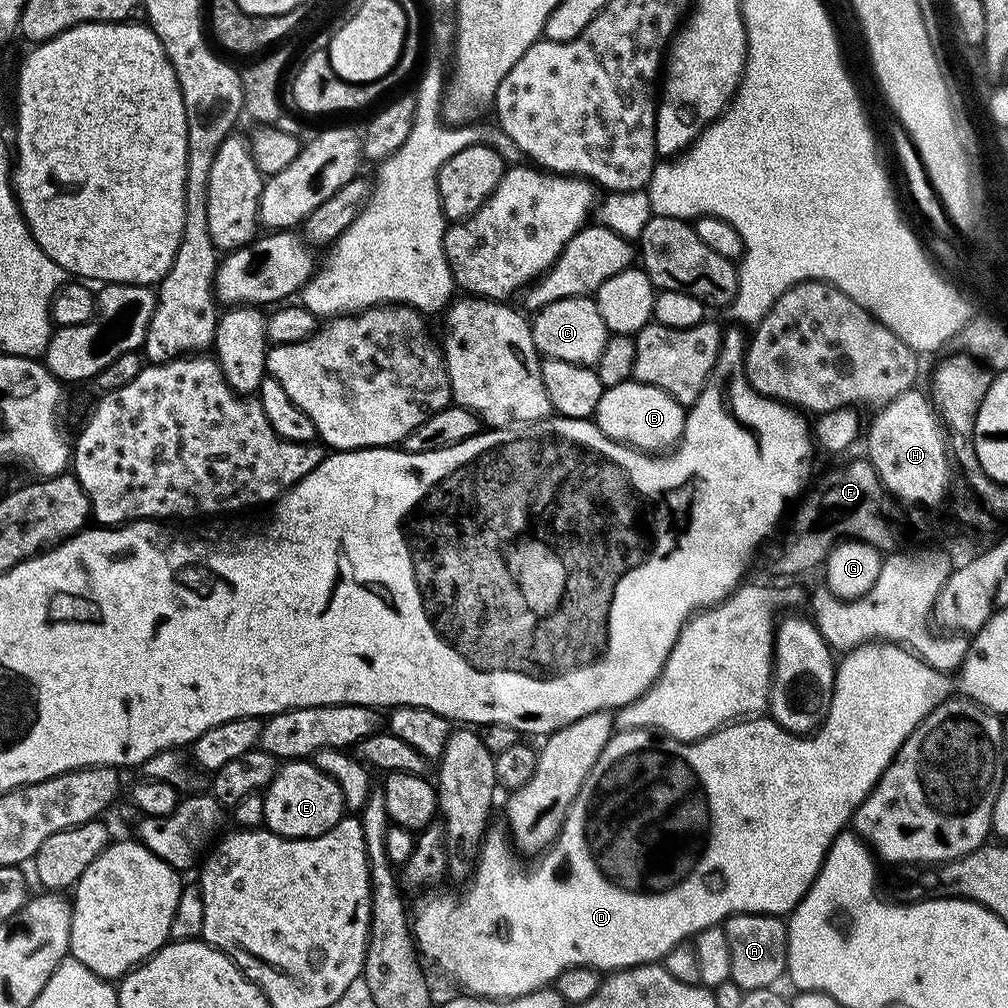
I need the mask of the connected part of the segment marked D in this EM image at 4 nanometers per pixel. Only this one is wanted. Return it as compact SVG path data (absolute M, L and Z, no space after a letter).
M869 642L869 643L866 643L866 644L859 644L859 645L858 645L858 647L856 647L856 648L849 648L849 649L847 649L847 651L845 651L845 652L844 652L844 653L843 653L843 655L841 655L841 656L844 656L844 657L842 657L842 658L841 658L841 657L839 657L839 660L838 660L838 663L837 663L837 665L836 665L836 681L835 681L835 682L834 682L834 690L833 690L833 691L832 691L832 701L831 701L831 702L830 702L830 706L829 706L829 707L828 707L828 717L826 717L826 719L825 719L825 720L824 720L824 723L823 723L823 724L821 724L821 725L820 725L820 727L819 727L819 728L817 728L817 729L816 729L816 731L815 731L815 732L813 732L813 733L811 733L811 735L809 735L809 736L808 736L808 737L807 737L807 738L805 738L805 737L804 737L804 736L803 736L803 735L800 735L800 734L793 734L793 733L791 733L791 732L785 732L785 731L784 731L784 729L783 729L783 728L778 728L778 727L776 727L776 721L775 721L775 720L773 720L773 719L771 719L771 718L744 718L744 719L741 719L741 720L740 720L740 721L739 721L739 722L733 722L733 723L731 723L731 724L725 724L725 725L724 725L724 727L723 727L723 728L720 728L720 729L719 729L719 730L718 730L718 731L717 731L717 732L712 732L712 733L711 733L711 734L709 734L709 735L708 735L708 736L703 736L703 737L702 737L702 739L701 739L701 740L694 740L694 741L691 741L691 742L689 742L689 741L686 741L686 740L673 740L673 739L672 739L672 737L670 737L670 736L666 736L666 735L663 735L663 734L657 734L657 733L656 733L656 732L655 732L655 731L652 731L652 730L649 730L649 729L646 729L646 728L626 728L626 729L623 729L623 730L620 730L620 731L617 731L617 732L616 732L616 733L615 733L615 734L613 734L613 736L612 736L612 737L611 737L611 738L610 738L610 742L609 742L609 743L608 743L608 744L607 744L607 745L606 745L606 746L605 746L605 747L604 747L604 749L603 749L603 750L602 750L602 754L601 754L601 755L600 755L600 757L599 757L599 758L598 758L598 762L594 762L594 766L593 766L593 767L592 767L592 769L591 769L591 770L590 770L590 774L589 774L589 775L588 775L588 777L587 777L587 778L586 778L586 782L582 782L582 790L578 790L578 794L577 794L577 795L576 795L576 797L575 797L575 798L574 798L574 802L573 802L573 803L572 803L572 805L571 805L571 806L570 806L570 810L569 810L569 811L568 811L568 813L567 813L567 814L566 814L566 818L565 818L565 819L564 819L564 825L563 825L563 826L562 826L562 830L561 830L561 831L560 831L560 832L559 832L559 833L558 833L558 834L557 834L557 835L556 835L556 838L555 838L555 840L553 840L553 841L552 841L552 843L551 843L551 844L549 844L549 845L548 845L548 847L547 847L547 848L545 848L545 849L544 849L544 851L543 851L543 853L542 853L542 855L541 855L541 856L540 856L540 857L539 857L539 859L537 859L537 860L540 860L540 859L541 859L541 860L540 860L540 861L538 861L538 862L537 862L537 864L536 864L536 865L534 865L534 866L533 866L533 868L528 868L528 869L526 869L526 870L525 870L525 872L512 872L512 852L513 852L513 853L514 853L514 848L513 848L513 845L512 845L512 844L511 844L511 843L510 843L510 836L509 836L509 833L508 833L508 832L507 832L507 831L505 831L505 829L504 829L504 828L503 828L503 827L500 827L500 828L501 828L501 829L500 829L500 828L495 828L495 826L492 826L492 827L489 827L489 828L488 828L488 829L487 829L487 831L485 831L485 833L484 833L484 838L483 838L483 840L481 840L481 841L480 841L480 854L479 854L479 856L477 856L477 857L476 857L476 863L475 863L475 865L474 865L474 867L473 867L473 869L472 869L472 871L471 871L471 873L470 873L470 875L469 875L469 876L468 876L468 877L467 877L467 880L466 880L466 883L468 883L468 885L466 885L466 886L465 886L465 888L464 888L464 893L462 893L462 894L461 894L461 896L460 896L460 897L456 897L456 896L451 896L451 894L450 894L450 893L448 893L448 892L436 892L436 893L434 893L434 894L433 894L433 896L428 896L428 897L426 897L426 898L425 898L425 900L424 900L424 901L422 901L422 902L421 902L421 904L420 904L420 905L418 905L418 906L417 906L417 908L416 908L416 912L415 912L415 908L414 908L414 915L413 915L413 916L412 916L412 917L411 917L411 920L410 920L410 927L411 927L411 929L412 929L412 939L413 939L413 940L414 940L414 941L415 941L415 943L416 943L416 946L417 946L417 949L418 949L418 952L419 952L419 955L420 955L420 956L421 956L421 957L423 957L423 959L424 959L424 960L425 960L425 961L427 961L427 963L428 963L428 960L429 960L429 962L430 962L430 963L432 963L432 964L433 964L433 966L434 966L434 967L436 967L436 968L441 968L441 970L442 970L442 971L444 971L444 972L445 972L445 974L446 974L446 975L448 975L448 976L449 976L449 978L450 978L450 979L452 979L452 980L453 980L453 982L454 982L454 983L456 983L456 984L461 984L461 986L462 986L462 987L464 987L464 988L461 988L461 989L463 989L463 991L464 991L464 992L465 992L465 993L468 993L468 994L471 994L471 995L473 995L473 996L481 996L481 997L488 997L488 998L490 998L490 999L492 999L492 1000L512 1000L512 999L514 999L514 998L515 998L515 997L516 997L516 996L520 996L520 995L526 995L526 994L530 994L530 993L531 993L531 992L532 992L532 991L537 991L537 990L539 990L539 989L540 989L540 988L547 988L547 987L549 987L549 985L551 985L551 984L552 984L552 983L553 983L553 982L554 982L554 981L556 981L556 979L557 979L557 978L558 978L558 974L562 974L562 973L563 973L563 972L566 972L566 971L568 971L568 969L569 969L569 968L594 968L594 969L597 969L597 970L599 970L599 971L600 971L600 972L601 972L601 973L604 973L604 974L611 974L611 973L613 973L613 972L615 972L615 971L617 971L617 970L619 970L619 969L621 969L621 968L633 968L633 967L634 967L634 966L638 966L638 965L639 965L639 964L654 964L654 963L657 963L657 962L660 962L660 961L663 961L663 959L664 959L664 956L665 956L665 954L666 954L666 953L668 953L668 952L669 952L669 951L670 951L670 950L672 950L672 949L673 949L673 948L674 948L674 946L675 946L675 945L676 945L676 944L682 944L682 943L685 943L685 941L687 941L687 940L688 940L688 939L689 939L689 938L691 938L691 937L693 937L693 936L695 936L695 935L696 935L696 933L698 933L698 932L700 932L700 931L701 931L701 930L702 930L702 929L704 929L704 928L705 928L705 927L706 927L706 926L710 926L710 925L711 925L711 924L720 924L720 923L721 923L721 922L723 922L723 921L725 921L725 920L727 920L727 919L728 919L728 917L729 917L729 916L731 916L731 915L733 915L733 914L735 914L735 913L738 913L738 912L770 912L770 913L773 913L773 914L788 914L788 913L791 913L791 911L792 911L792 909L793 909L793 908L795 908L795 907L796 907L796 905L797 905L797 904L799 904L799 903L800 903L800 899L801 899L801 898L803 898L803 896L805 896L805 895L806 895L806 894L807 894L807 892L808 892L808 888L809 888L809 886L811 886L811 884L812 884L812 883L813 883L813 882L814 882L814 878L815 878L815 877L816 877L816 875L817 875L817 874L818 874L818 873L819 873L819 872L820 872L820 867L822 867L822 865L823 865L823 864L824 864L824 855L825 855L825 854L826 854L826 853L827 853L827 852L828 852L828 847L829 847L829 846L831 846L831 844L832 844L832 840L833 840L833 838L835 838L835 837L836 837L836 836L838 836L838 835L840 835L840 833L841 833L841 832L843 832L843 831L845 831L845 828L846 828L846 825L847 825L847 824L848 824L848 823L849 823L849 821L851 821L851 819L852 819L852 817L853 817L853 816L855 816L855 815L856 815L856 808L857 808L857 807L858 807L858 805L859 805L859 804L860 804L860 803L861 803L861 802L863 802L863 800L865 800L865 798L867 798L867 797L868 797L868 795L869 795L869 794L871 794L871 793L872 793L872 788L873 788L873 786L875 786L875 784L876 784L876 783L877 783L877 782L878 782L878 778L879 778L879 777L880 777L880 776L881 776L881 775L882 775L882 773L884 773L884 772L885 772L885 770L886 770L886 769L888 769L888 763L889 763L889 762L890 762L890 761L891 761L891 760L892 760L892 759L894 759L894 757L895 757L895 756L896 756L896 751L898 751L898 749L899 749L899 748L900 748L900 747L902 747L902 746L903 746L903 745L904 745L904 740L905 740L905 738L907 738L907 736L909 736L909 734L911 734L911 733L912 733L912 731L913 731L913 730L914 730L914 729L916 729L916 728L917 728L917 727L918 727L918 725L919 725L919 724L921 724L921 722L923 722L923 721L924 721L924 720L925 720L925 719L926 719L926 718L927 718L927 716L928 716L928 715L930 715L930 713L931 713L931 712L932 712L932 711L934 711L934 710L935 710L935 708L937 708L937 707L938 707L938 705L940 705L940 703L942 703L942 701L944 701L944 700L946 700L946 699L949 699L949 697L951 697L951 696L952 696L952 695L953 695L953 692L952 692L952 679L953 679L953 677L952 677L952 676L951 676L951 675L949 675L949 673L947 673L947 672L939 672L939 671L938 671L938 670L934 670L934 669L933 669L933 668L931 668L931 666L929 666L929 665L928 665L928 664L927 664L927 663L926 663L926 661L925 661L925 660L922 660L922 659L920 659L920 657L919 657L919 656L917 656L917 655L916 655L916 653L915 653L915 652L913 652L913 651L911 651L911 650L909 650L909 649L907 649L907 648L905 648L905 647L903 647L903 646L901 646L901 645L899 645L899 644L889 644L889 643L887 643L887 642Z

